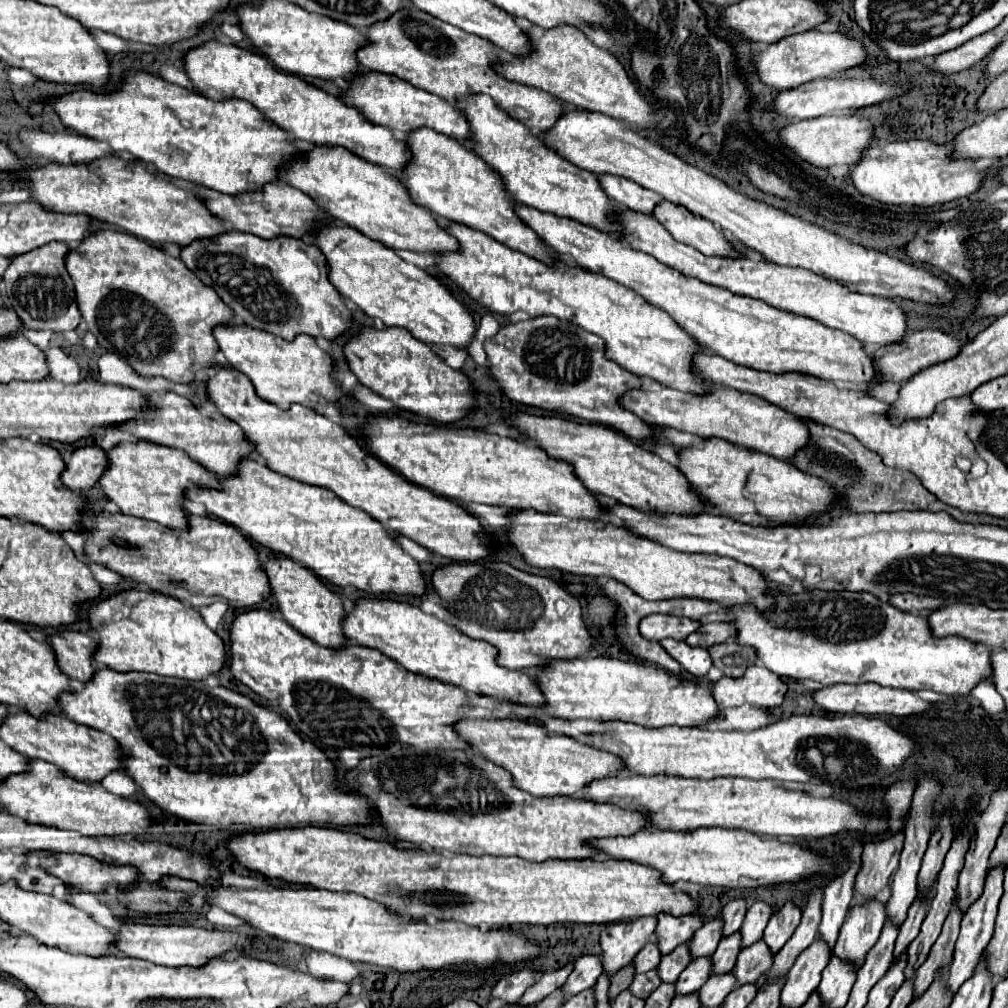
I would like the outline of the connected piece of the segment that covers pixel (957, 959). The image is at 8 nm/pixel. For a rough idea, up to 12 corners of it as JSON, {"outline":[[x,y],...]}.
{"outline":[[1002,870],[962,920],[948,970],[954,994],[972,978],[994,932]]}

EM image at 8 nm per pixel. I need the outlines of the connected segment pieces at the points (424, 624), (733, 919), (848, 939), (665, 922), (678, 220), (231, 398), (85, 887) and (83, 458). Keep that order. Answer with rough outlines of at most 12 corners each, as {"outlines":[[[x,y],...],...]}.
{"outlines":[[[358,600],[354,646],[478,696],[546,702],[534,676],[496,662],[418,606]],[[738,898],[722,910],[722,936],[742,926],[746,900]],[[884,904],[850,908],[834,954],[860,968],[878,942]],[[658,914],[660,954],[688,942],[702,924],[696,914]],[[664,200],[654,218],[706,256],[742,256],[720,226]],[[234,368],[208,392],[270,470],[332,490],[452,562],[494,542],[342,426],[280,410]],[[54,854],[48,872],[82,892],[124,890],[132,866],[106,866],[80,854]],[[104,450],[72,452],[62,472],[70,490],[88,492],[106,470]]]}

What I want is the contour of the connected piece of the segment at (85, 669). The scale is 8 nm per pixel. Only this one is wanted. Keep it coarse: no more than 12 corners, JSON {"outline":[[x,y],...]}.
{"outline":[[58,630],[50,644],[66,676],[82,684],[96,670],[94,636]]}

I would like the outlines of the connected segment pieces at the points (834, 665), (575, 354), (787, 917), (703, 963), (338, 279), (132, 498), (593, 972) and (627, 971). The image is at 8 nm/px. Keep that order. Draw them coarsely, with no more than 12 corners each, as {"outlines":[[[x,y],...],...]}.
{"outlines":[[[872,594],[728,610],[782,678],[968,696],[990,650]],[[540,316],[484,342],[504,394],[604,424],[654,428],[620,406],[642,380],[606,344]],[[788,902],[776,912],[764,942],[778,954],[800,922],[800,910]],[[710,958],[692,960],[676,996],[696,994],[710,976]],[[350,226],[314,244],[330,282],[416,340],[468,348],[468,310]],[[122,442],[100,478],[124,514],[186,530],[188,488],[220,488],[186,452]],[[598,956],[574,962],[570,978],[562,986],[566,1000],[596,984],[602,974]],[[622,968],[610,978],[610,1002],[632,984],[634,968]]]}

